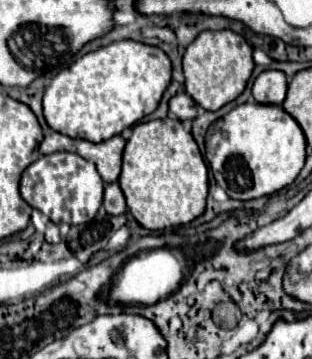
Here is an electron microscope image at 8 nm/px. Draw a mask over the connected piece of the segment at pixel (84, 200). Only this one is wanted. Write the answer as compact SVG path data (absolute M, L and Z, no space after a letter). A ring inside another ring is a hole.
M52 153L40 155L22 173L20 193L30 207L42 211L52 223L80 225L96 217L104 197L104 183L102 177L96 173L96 165L82 159L78 153Z

